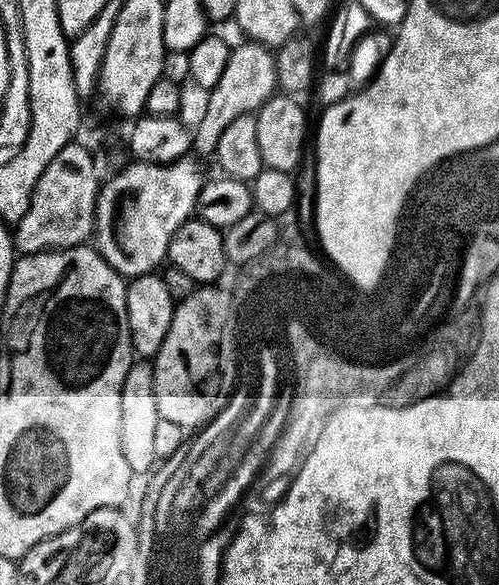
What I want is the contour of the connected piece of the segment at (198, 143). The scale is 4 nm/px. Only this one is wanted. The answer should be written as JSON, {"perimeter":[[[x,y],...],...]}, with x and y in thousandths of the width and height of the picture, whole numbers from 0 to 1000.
{"perimeter":[[[493,67],[487,72],[487,77],[471,75],[463,82],[449,128],[441,128],[441,142],[433,142],[433,149],[425,149],[411,161],[413,188],[407,190],[397,215],[387,215],[385,221],[385,255],[399,270],[419,270],[429,263],[435,246],[441,244],[441,231],[449,231],[459,212],[481,203],[481,197],[515,195],[525,178],[551,164],[557,152],[549,91],[515,70]]]}

